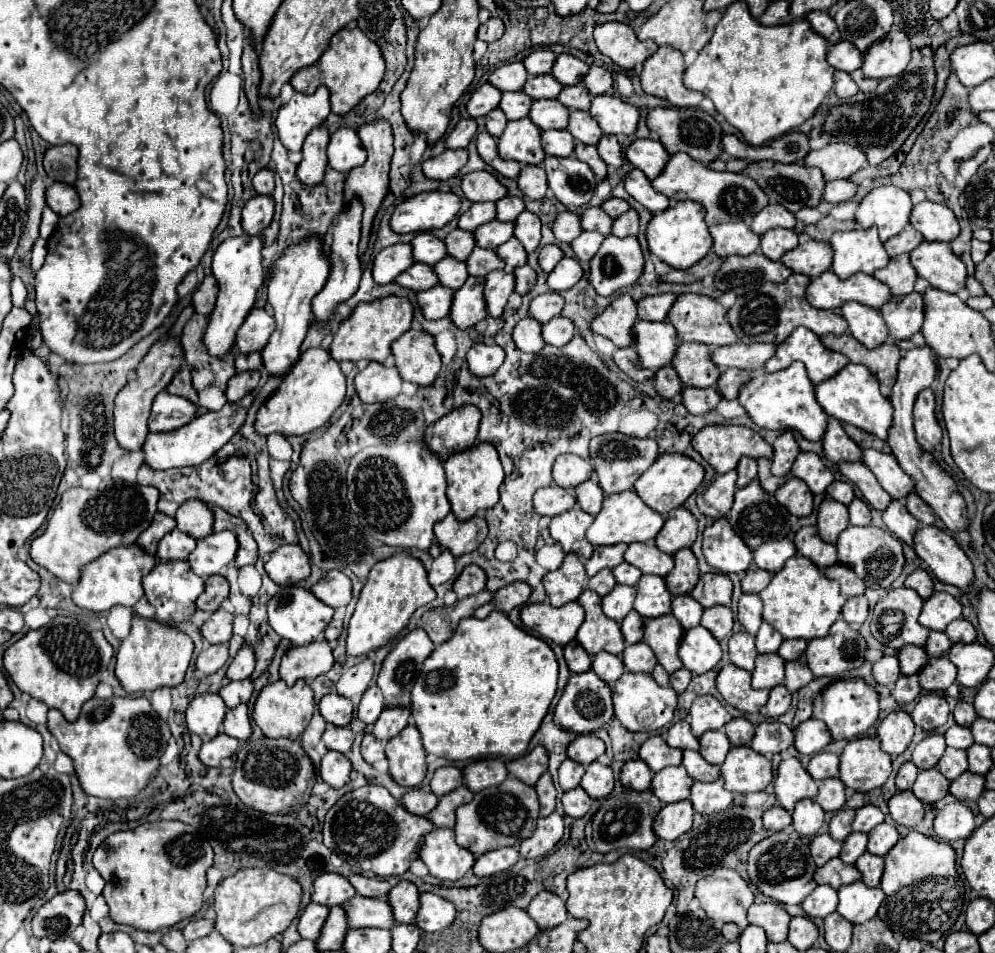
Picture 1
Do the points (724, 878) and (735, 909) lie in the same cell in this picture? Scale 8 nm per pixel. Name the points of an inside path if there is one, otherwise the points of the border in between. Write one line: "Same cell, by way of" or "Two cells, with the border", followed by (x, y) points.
Same cell, by way of (725, 895)

